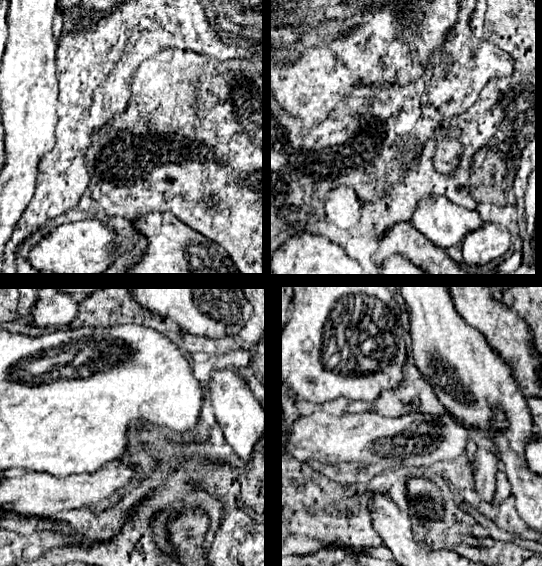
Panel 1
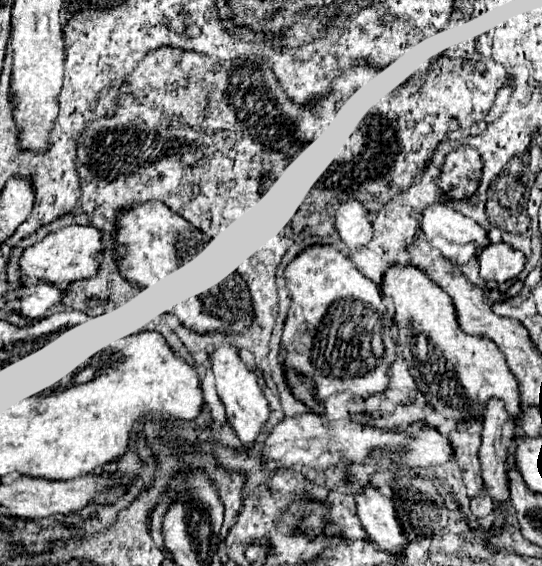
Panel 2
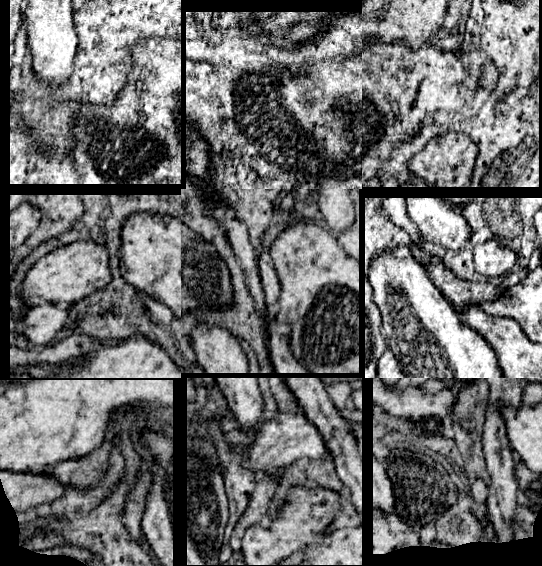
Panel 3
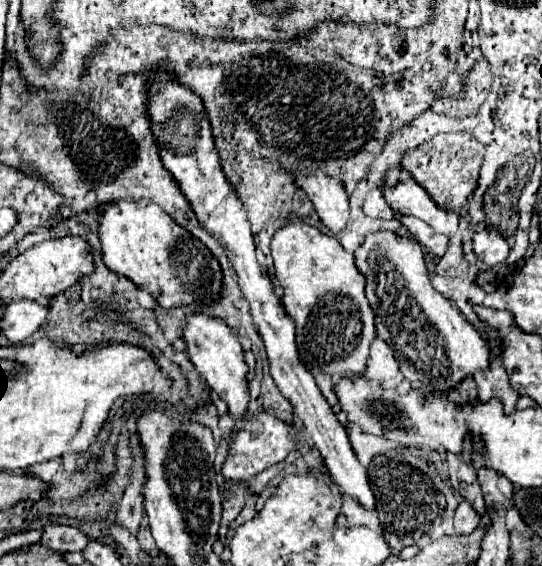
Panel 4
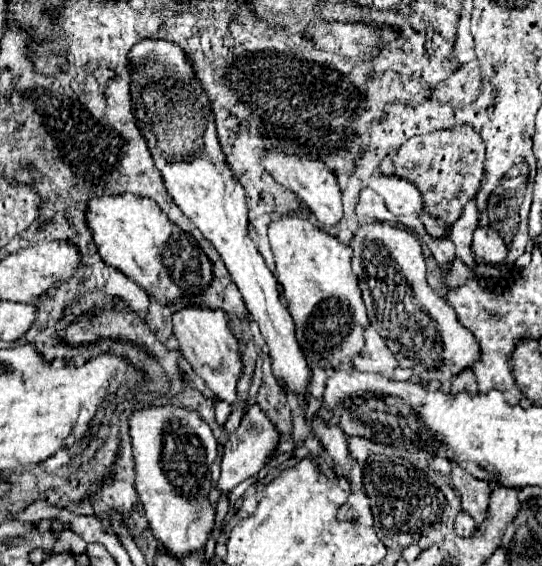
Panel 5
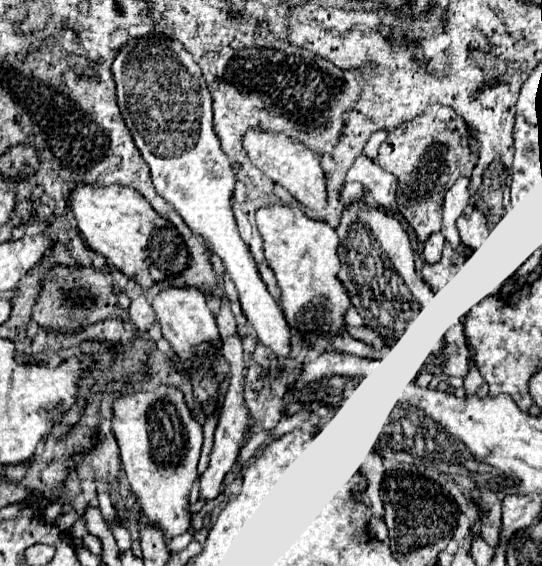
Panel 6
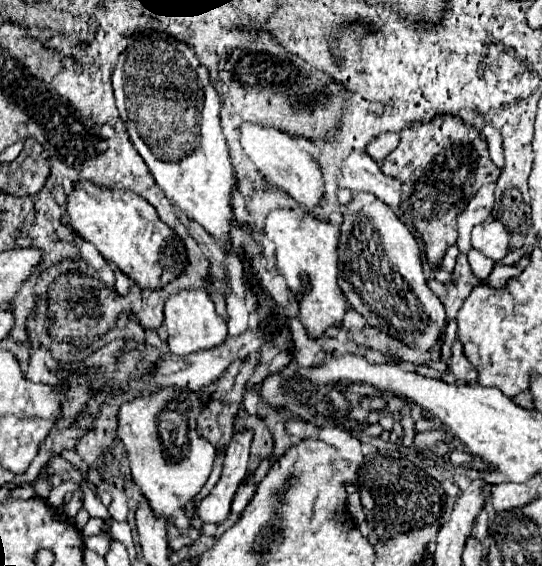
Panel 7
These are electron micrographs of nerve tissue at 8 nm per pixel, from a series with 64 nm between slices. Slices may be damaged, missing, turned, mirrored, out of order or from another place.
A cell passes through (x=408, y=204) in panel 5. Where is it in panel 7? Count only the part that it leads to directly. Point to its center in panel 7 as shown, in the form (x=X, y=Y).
(x=361, y=173)

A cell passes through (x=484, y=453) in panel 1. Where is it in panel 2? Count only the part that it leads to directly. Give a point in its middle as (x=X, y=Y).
(x=482, y=506)

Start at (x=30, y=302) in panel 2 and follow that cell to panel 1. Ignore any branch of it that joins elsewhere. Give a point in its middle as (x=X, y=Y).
(x=53, y=308)

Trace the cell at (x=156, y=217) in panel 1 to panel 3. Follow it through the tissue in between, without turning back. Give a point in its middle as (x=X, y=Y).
(x=159, y=256)

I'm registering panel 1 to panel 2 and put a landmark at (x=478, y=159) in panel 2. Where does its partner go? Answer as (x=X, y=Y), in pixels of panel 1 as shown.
(x=463, y=141)

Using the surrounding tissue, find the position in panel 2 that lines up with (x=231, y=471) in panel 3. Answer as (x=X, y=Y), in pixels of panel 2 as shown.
(x=227, y=475)

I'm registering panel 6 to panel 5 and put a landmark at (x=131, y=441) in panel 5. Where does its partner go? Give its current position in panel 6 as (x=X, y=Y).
(x=122, y=433)

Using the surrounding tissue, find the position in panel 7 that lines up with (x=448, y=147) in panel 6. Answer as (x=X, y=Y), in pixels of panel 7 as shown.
(x=464, y=160)

